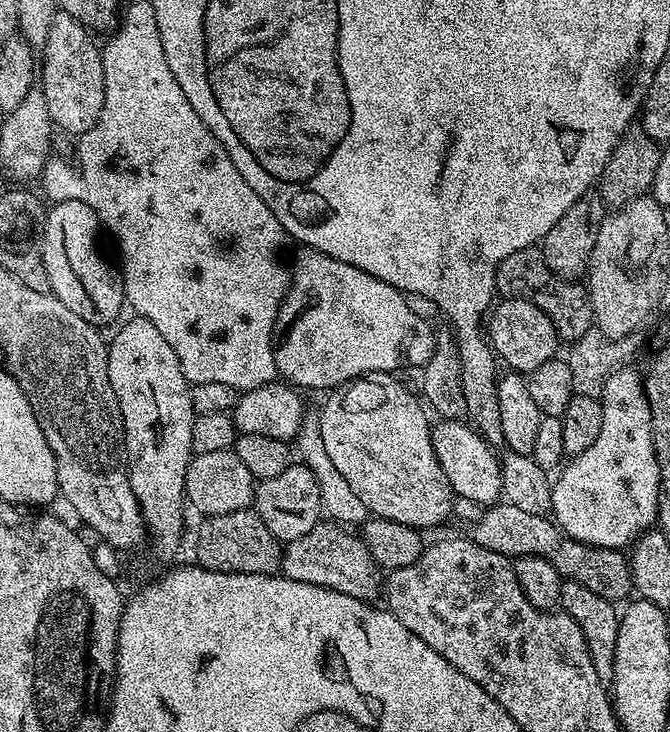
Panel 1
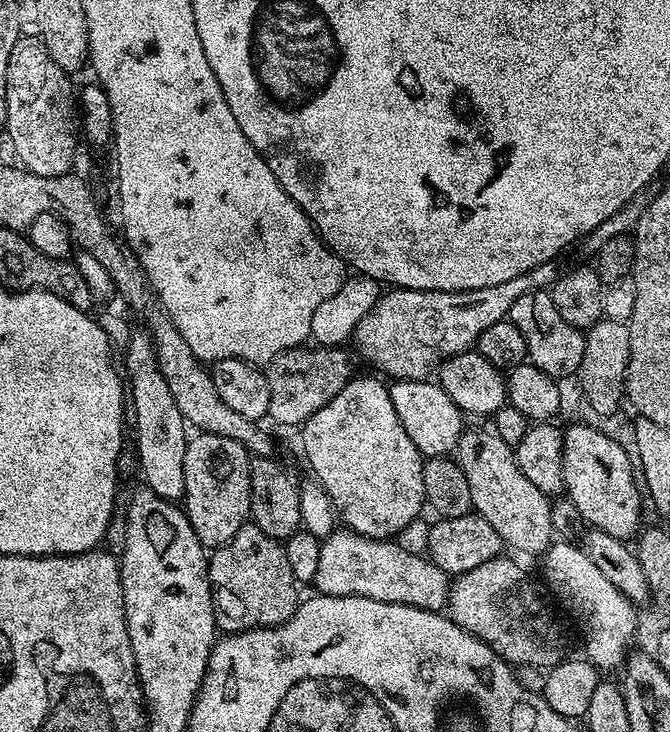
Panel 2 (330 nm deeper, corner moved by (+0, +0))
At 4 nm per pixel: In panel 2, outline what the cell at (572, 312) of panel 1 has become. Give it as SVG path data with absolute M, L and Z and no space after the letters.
M541 290L522 294L522 298L518 298L514 306L510 306L508 319L514 326L518 326L518 330L522 330L522 338L526 338L528 360L534 366L538 366L538 370L557 378L575 377L579 373L585 333L570 326L570 322L566 322L566 318L558 314L558 306L554 306L551 291Z

